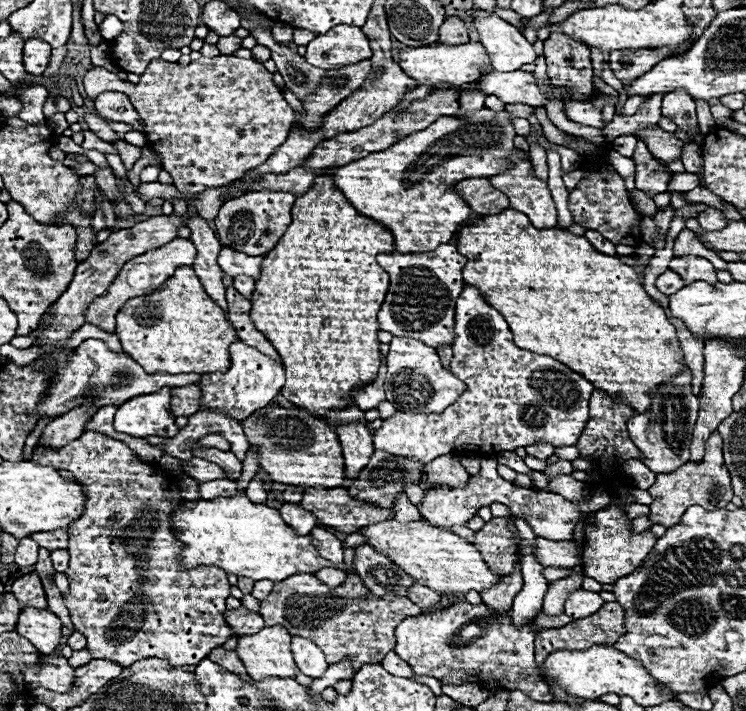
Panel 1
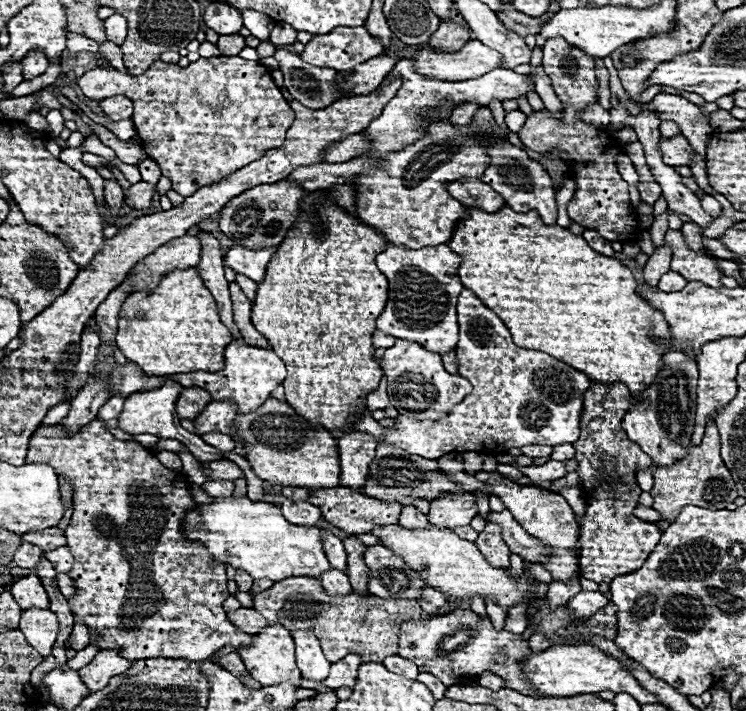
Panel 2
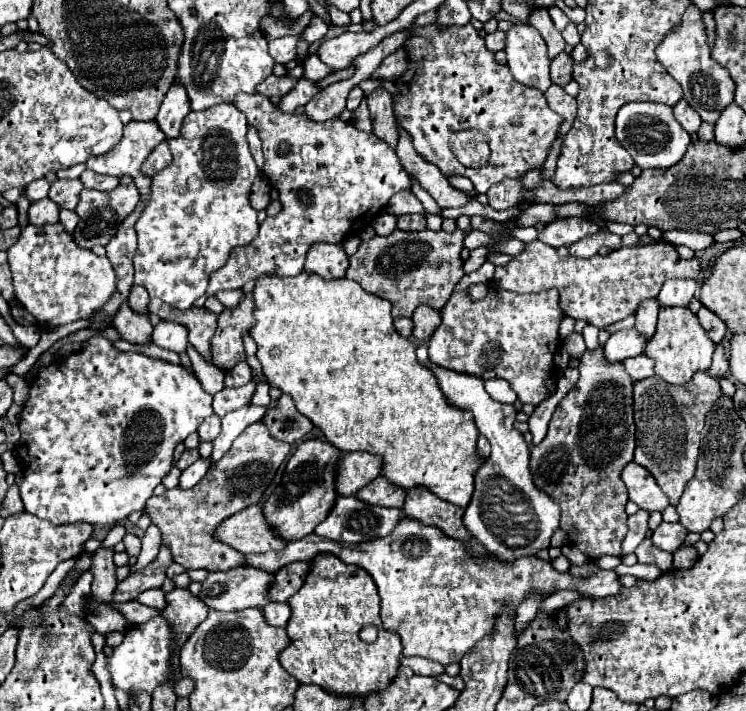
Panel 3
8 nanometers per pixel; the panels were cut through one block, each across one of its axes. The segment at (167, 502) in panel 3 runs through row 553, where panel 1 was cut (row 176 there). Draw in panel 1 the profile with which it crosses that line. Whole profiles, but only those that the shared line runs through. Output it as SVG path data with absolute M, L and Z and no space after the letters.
M216 56L194 60L188 66L164 62L158 58L150 62L150 70L140 76L138 84L120 80L114 72L104 68L88 70L82 78L82 84L90 98L114 90L126 94L132 100L142 120L148 146L160 156L162 168L174 178L174 186L184 194L198 194L206 188L230 184L242 176L242 172L266 162L270 152L274 152L286 140L294 122L294 110L286 104L282 90L272 82L272 72L252 58L244 60L236 56Z

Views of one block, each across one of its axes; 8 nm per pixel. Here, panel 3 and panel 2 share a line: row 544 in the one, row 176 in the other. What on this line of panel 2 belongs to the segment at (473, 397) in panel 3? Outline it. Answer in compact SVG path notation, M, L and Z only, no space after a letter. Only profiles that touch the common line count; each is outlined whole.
M500 140L490 142L490 160L492 164L486 168L482 182L490 184L506 200L506 206L510 206L516 212L536 210L544 224L556 224L558 210L556 210L556 194L552 188L552 180L536 160L532 160L522 148L516 148L510 142L500 142Z

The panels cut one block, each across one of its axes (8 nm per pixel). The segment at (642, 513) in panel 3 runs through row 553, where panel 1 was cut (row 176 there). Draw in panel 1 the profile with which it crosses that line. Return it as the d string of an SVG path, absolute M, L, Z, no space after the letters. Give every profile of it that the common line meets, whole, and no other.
M613 148L608 149L608 160L622 178L630 178L635 174L635 163L632 158L622 156Z

